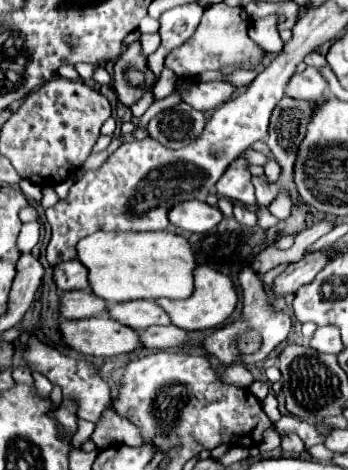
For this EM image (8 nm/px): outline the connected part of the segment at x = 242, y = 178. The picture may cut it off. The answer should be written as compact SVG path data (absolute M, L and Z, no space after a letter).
M240 156L240 160L236 160L236 164L232 164L232 168L228 168L228 172L224 172L224 176L218 180L216 194L234 202L242 202L248 208L258 206L254 188L250 184L250 174L246 172L244 156Z

